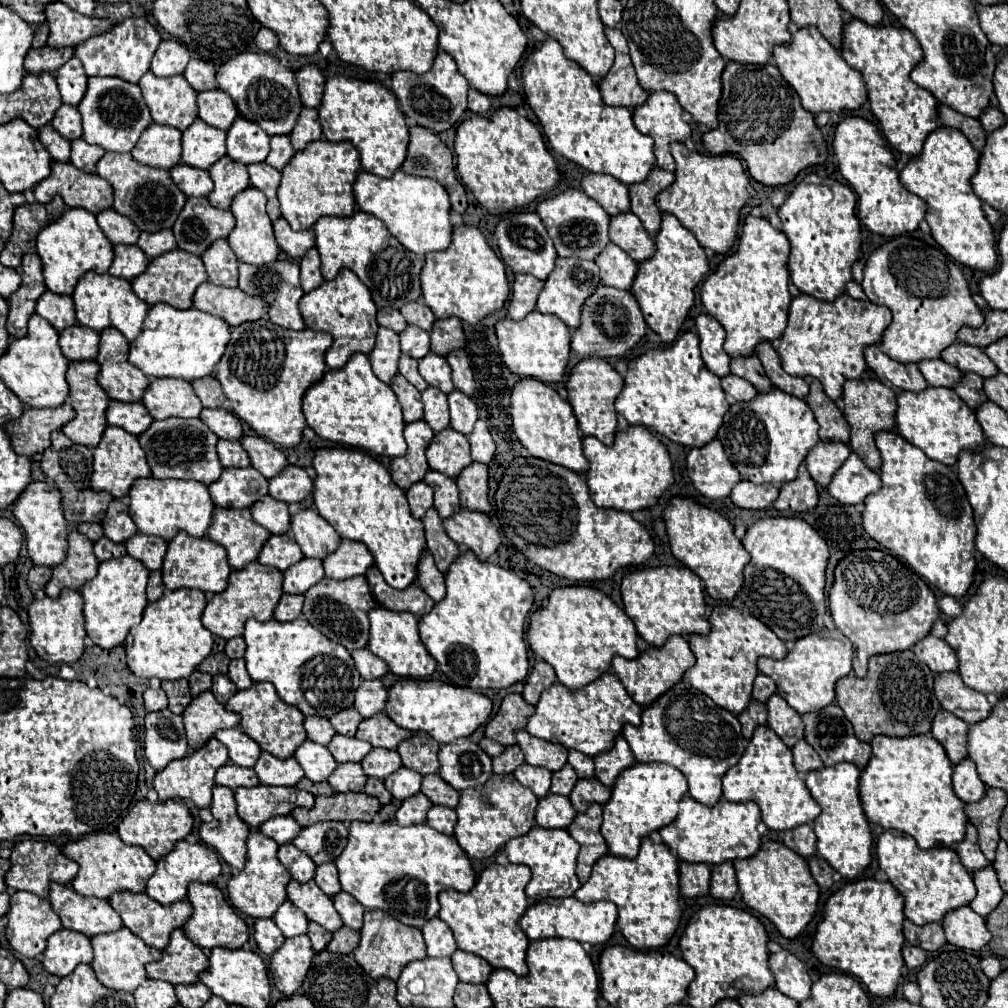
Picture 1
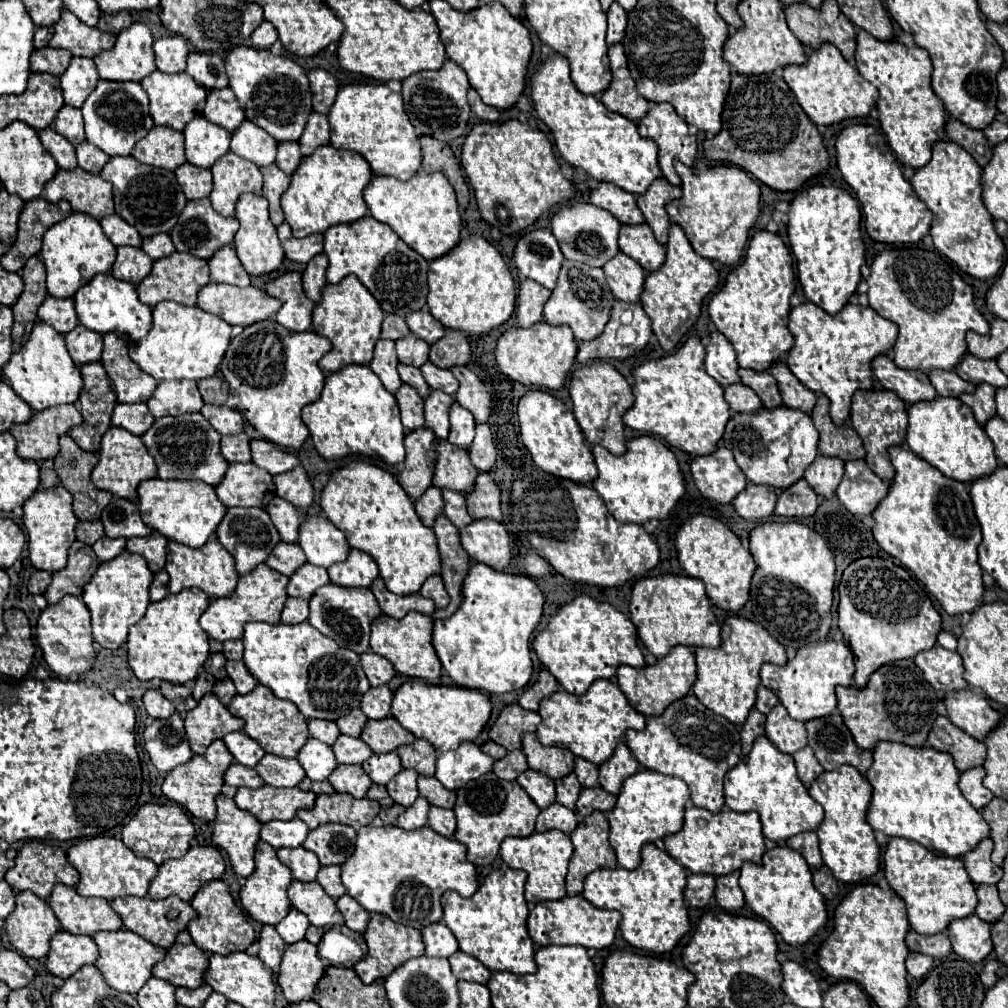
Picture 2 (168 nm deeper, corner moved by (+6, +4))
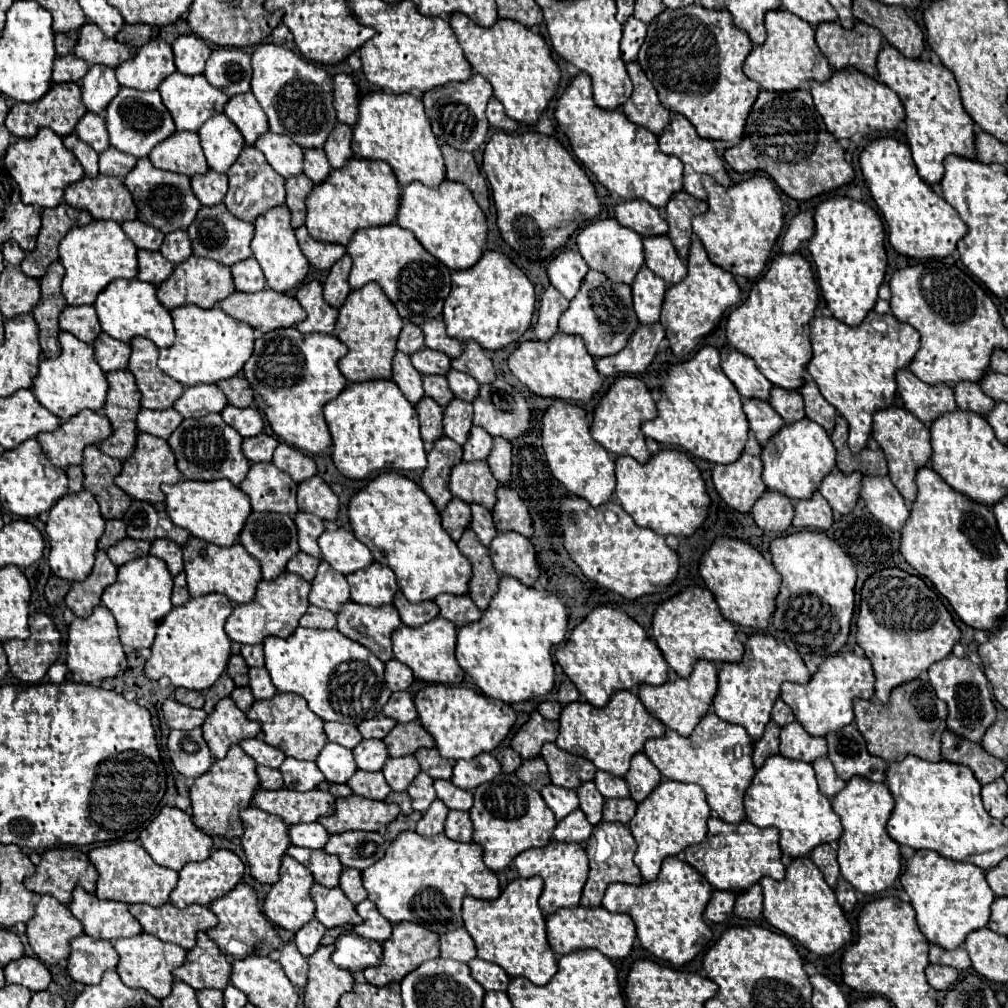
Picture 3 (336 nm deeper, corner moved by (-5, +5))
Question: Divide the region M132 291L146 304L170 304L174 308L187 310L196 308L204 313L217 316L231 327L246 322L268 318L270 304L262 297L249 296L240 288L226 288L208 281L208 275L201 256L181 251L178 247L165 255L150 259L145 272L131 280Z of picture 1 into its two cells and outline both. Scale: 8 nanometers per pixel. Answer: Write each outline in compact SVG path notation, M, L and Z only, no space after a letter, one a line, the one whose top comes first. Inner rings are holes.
M176 247L165 255L150 259L145 272L131 280L131 286L132 291L149 306L166 303L174 308L187 310L193 308L194 293L206 281L208 275L201 256L183 252Z
M206 281L194 293L193 308L238 327L268 318L270 304L262 297L246 295L238 287L226 288Z

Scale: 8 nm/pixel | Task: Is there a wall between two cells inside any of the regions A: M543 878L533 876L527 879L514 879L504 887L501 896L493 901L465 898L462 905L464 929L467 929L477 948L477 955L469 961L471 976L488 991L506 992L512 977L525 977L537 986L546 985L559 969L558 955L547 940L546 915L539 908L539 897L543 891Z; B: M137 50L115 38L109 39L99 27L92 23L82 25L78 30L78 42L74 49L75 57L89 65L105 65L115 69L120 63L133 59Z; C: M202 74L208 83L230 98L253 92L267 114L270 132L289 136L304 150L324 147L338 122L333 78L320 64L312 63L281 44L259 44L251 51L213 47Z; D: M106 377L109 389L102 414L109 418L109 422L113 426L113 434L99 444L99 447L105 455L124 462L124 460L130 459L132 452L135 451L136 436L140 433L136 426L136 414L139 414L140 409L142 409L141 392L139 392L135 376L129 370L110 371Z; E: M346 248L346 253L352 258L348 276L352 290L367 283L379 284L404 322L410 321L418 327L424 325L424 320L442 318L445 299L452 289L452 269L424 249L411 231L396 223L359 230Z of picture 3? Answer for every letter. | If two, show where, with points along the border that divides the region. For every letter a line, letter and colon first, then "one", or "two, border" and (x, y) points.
A: two, border (475, 956), (494, 962), (511, 978)
B: one
C: two, border (251, 51), (251, 71), (251, 91)
D: one
E: one

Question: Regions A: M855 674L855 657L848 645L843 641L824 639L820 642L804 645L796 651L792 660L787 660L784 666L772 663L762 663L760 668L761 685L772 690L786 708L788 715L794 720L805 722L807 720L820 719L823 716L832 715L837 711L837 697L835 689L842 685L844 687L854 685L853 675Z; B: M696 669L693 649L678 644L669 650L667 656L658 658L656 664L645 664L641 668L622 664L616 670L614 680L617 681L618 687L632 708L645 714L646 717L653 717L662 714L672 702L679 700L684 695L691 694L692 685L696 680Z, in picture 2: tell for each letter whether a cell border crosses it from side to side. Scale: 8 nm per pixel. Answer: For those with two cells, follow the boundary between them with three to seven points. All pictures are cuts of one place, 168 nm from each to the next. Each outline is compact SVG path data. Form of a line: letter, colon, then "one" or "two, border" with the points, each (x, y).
A: one
B: one

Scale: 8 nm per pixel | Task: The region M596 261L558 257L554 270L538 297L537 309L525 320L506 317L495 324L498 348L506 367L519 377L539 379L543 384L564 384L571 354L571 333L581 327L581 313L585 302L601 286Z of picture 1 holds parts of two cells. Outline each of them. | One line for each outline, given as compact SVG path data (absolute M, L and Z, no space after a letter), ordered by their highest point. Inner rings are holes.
M558 257L554 270L549 279L546 279L541 296L538 297L537 310L541 314L557 316L571 330L579 328L581 327L581 313L585 302L594 295L598 286L602 284L596 261Z
M534 310L525 320L506 317L495 324L498 348L506 367L519 377L539 379L543 384L564 384L566 368L571 354L571 333L557 316Z

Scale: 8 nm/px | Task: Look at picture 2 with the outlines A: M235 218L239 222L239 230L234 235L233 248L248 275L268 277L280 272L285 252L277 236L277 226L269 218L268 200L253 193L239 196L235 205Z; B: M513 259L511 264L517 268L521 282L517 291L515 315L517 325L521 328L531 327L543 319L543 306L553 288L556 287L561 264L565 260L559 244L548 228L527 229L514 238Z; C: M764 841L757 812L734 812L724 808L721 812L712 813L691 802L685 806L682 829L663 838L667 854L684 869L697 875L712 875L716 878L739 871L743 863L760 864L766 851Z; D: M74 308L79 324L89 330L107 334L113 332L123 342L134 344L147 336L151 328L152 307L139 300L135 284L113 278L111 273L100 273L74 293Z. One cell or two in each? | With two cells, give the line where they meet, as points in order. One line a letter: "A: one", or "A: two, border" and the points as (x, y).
A: one
B: two, border (521, 278), (533, 279), (550, 291)
C: one
D: one

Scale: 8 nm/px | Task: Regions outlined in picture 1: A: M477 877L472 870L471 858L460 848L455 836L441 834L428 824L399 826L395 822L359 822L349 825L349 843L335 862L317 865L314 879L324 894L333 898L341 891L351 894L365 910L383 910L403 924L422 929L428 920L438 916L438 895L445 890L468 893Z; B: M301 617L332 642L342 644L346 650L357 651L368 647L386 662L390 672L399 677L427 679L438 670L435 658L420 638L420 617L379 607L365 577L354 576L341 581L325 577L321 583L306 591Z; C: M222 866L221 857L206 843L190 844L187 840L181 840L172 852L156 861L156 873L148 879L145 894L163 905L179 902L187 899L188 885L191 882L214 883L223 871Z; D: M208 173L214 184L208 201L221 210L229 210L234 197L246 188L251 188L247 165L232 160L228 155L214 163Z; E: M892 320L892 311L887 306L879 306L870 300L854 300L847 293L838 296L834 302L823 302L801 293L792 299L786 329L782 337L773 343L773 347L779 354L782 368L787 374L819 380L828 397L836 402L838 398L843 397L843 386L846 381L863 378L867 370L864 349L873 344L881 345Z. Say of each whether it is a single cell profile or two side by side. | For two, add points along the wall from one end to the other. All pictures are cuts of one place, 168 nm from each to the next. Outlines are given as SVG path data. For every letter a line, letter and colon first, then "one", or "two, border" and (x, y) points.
A: two, border (335, 862), (338, 876), (342, 890)
B: two, border (377, 607), (374, 607), (368, 613), (367, 646)
C: one
D: one
E: one

